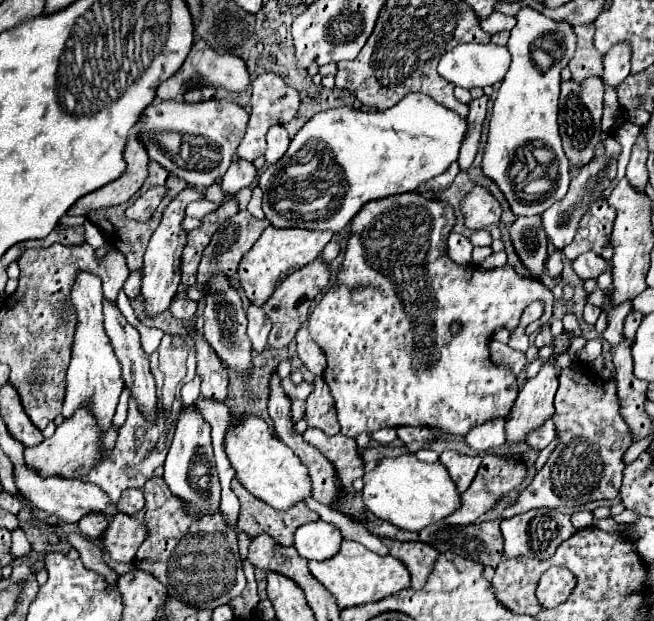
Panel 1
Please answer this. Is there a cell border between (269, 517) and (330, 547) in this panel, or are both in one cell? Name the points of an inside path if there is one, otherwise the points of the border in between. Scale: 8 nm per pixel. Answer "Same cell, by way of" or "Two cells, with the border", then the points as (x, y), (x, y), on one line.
Two cells, with the border (292, 547), (294, 542), (295, 530), (297, 530), (297, 528), (299, 528), (299, 526), (302, 526), (303, 524), (316, 522), (320, 519)

